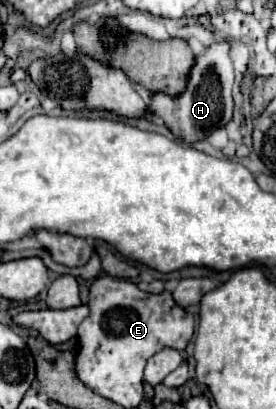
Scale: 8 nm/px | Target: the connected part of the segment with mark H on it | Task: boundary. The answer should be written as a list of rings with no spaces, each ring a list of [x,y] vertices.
[[[218,41],[204,49],[202,55],[194,59],[194,65],[188,73],[186,89],[178,95],[152,93],[148,103],[148,115],[160,117],[168,131],[186,143],[196,143],[206,139],[212,131],[224,127],[232,119],[232,85],[234,85],[234,65],[230,59],[230,43]]]

